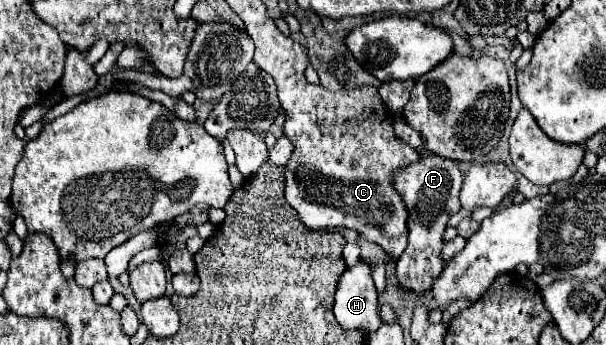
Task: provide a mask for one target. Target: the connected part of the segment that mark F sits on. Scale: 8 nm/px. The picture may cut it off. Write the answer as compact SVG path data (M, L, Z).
M421 155L409 167L393 171L393 187L401 195L409 217L409 245L405 253L397 261L397 281L403 289L413 293L427 293L431 281L439 277L443 269L443 233L451 215L461 209L459 191L463 183L463 173L459 171L459 163L453 159L445 159L439 155Z

